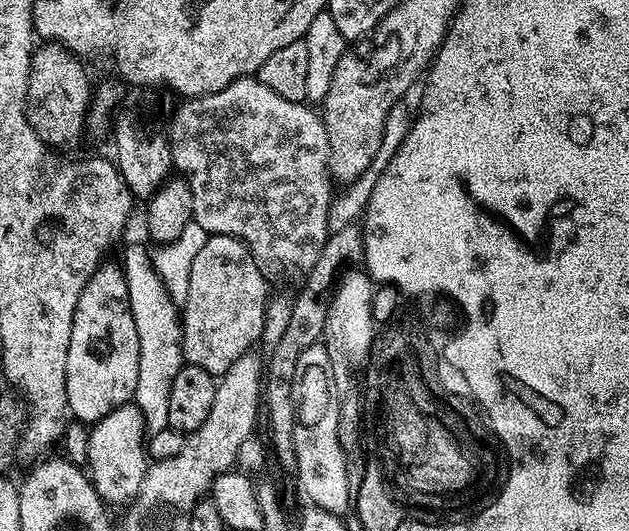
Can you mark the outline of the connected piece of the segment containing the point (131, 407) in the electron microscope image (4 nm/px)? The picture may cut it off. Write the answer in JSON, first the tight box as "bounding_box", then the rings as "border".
{"bounding_box":[86,403,149,506],"border":[[[134,403],[122,405],[94,422],[90,430],[86,468],[89,470],[91,483],[97,495],[108,506],[126,506],[138,495],[149,464],[141,411]]]}

